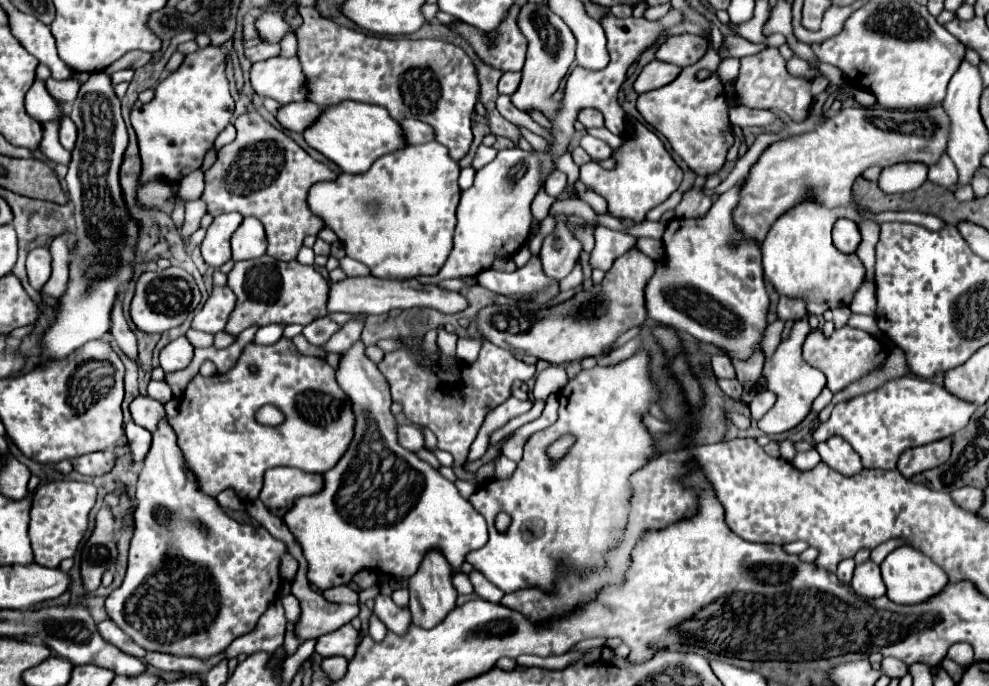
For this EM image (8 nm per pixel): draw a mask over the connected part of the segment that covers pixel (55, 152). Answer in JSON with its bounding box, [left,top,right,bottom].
[38,102,70,166]

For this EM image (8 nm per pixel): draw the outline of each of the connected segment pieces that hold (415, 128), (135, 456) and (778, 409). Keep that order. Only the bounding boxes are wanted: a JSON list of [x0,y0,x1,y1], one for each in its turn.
[[400,118,434,146],[124,422,152,462],[758,316,826,434]]

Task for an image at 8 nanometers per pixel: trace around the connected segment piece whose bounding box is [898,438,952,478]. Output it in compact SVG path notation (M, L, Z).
M944 438L940 442L932 442L932 444L920 446L920 448L910 448L908 452L904 452L904 456L900 456L898 472L904 478L912 478L924 470L936 468L948 460L950 450L952 450L950 438Z

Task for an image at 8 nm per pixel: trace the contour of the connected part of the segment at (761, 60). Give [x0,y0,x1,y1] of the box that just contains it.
[736,52,812,122]

